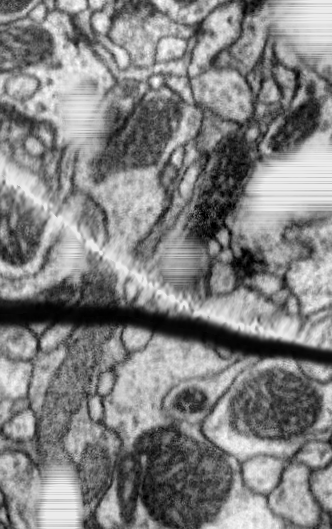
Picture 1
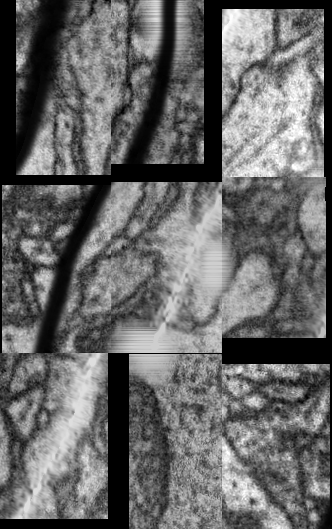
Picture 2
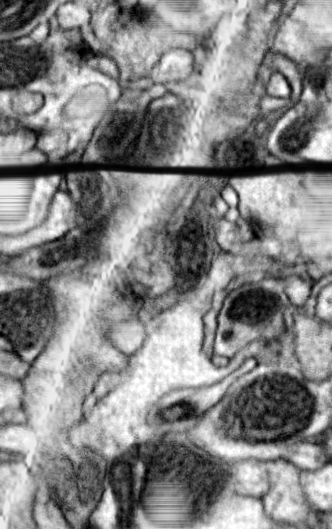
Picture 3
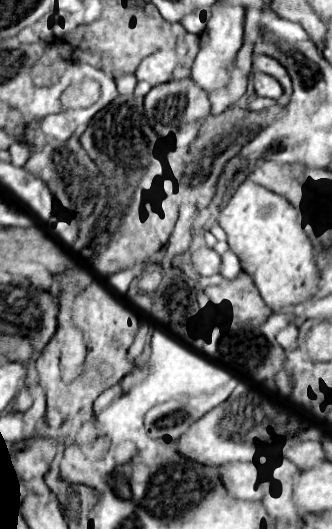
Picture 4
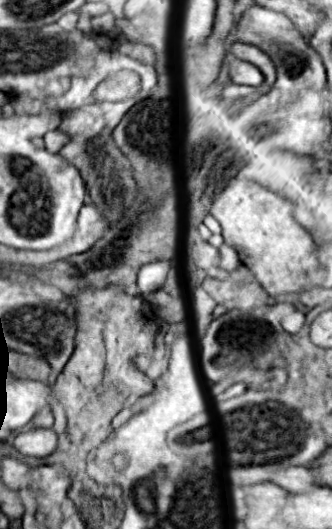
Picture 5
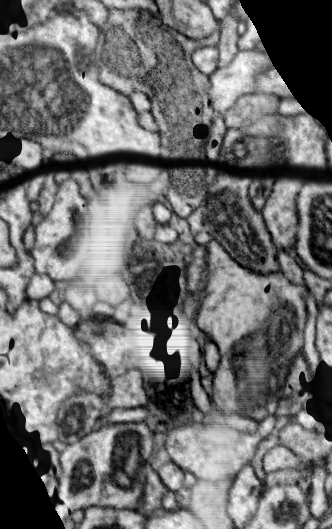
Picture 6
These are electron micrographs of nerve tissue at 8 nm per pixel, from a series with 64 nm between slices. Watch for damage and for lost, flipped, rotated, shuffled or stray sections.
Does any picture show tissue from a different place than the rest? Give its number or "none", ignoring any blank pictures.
2

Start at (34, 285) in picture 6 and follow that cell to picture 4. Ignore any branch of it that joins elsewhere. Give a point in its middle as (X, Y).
(289, 339)

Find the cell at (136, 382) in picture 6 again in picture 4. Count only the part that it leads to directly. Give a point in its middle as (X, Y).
(289, 179)

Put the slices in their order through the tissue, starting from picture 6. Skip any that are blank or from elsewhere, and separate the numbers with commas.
6, 1, 3, 5, 4

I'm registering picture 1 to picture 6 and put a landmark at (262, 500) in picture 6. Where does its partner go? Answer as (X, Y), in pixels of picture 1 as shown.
(204, 18)

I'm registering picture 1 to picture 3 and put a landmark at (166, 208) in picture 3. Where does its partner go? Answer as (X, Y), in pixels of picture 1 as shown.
(161, 248)

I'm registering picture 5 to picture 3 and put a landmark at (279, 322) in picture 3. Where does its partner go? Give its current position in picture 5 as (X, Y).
(271, 348)

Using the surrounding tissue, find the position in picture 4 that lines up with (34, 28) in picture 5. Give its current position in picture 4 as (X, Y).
(0, 39)

